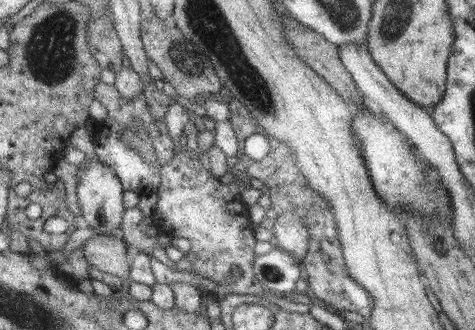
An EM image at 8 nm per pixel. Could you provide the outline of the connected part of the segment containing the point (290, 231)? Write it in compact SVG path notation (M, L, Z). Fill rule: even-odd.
M284 212L277 214L272 221L274 247L289 253L300 262L307 252L308 231L298 214Z

